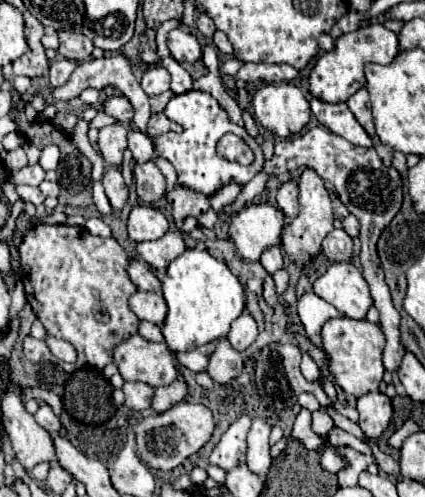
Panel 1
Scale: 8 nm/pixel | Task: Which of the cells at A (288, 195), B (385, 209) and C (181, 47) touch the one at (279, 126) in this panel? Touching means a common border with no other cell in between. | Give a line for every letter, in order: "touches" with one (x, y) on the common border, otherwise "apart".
A: apart
B: touches (290, 137)
C: apart

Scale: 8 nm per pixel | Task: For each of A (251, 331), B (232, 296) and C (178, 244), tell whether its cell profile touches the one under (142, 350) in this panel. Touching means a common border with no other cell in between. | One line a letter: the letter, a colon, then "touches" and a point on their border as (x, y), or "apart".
A: apart
B: touches (168, 347)
C: apart

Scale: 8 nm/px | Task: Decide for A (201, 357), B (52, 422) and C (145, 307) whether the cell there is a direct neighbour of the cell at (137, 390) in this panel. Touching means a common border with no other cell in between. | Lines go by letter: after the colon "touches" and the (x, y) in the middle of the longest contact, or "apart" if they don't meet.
A: apart
B: apart
C: apart

